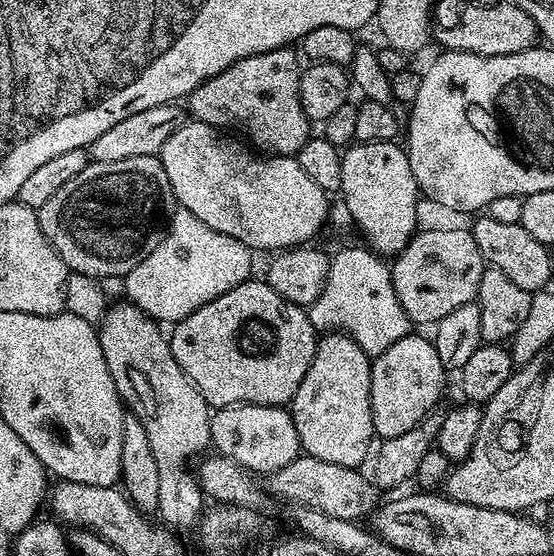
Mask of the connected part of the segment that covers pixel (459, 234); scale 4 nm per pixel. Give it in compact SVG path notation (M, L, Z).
M470 229L422 230L412 234L405 249L394 255L391 279L393 292L397 292L397 300L401 300L401 308L405 308L411 323L434 324L449 316L453 308L478 299L485 263Z

